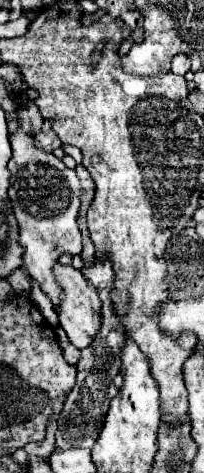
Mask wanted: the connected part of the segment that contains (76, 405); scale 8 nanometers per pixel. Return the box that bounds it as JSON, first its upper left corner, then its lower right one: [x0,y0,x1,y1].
[55,261,125,451]

